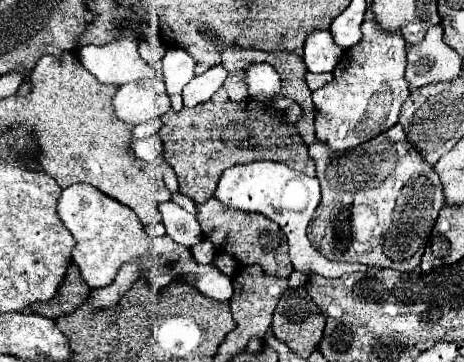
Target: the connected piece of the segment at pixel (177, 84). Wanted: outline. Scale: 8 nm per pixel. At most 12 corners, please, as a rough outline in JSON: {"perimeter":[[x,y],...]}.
{"perimeter":[[181,48],[161,60],[167,94],[193,80],[195,60]]}

